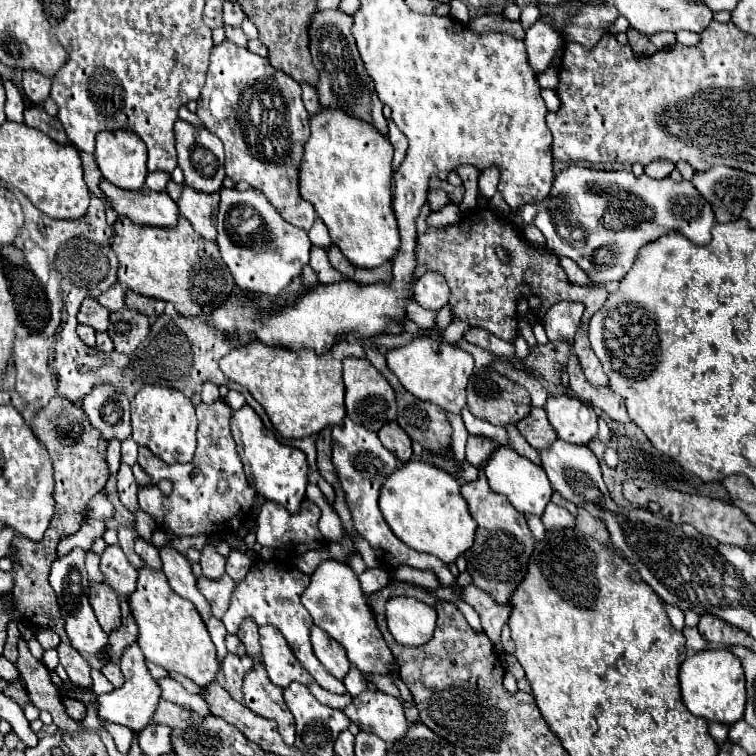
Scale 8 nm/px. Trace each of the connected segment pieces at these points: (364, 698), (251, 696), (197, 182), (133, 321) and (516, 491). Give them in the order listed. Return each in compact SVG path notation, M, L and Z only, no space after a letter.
M364 691L344 709L348 719L356 723L362 731L374 733L388 745L402 739L408 731L408 721L400 699L386 695L382 691Z
M256 665L244 677L244 705L260 717L274 719L278 723L278 731L288 745L294 745L294 717L282 699L282 689L276 687L264 669L264 665Z
M186 121L174 123L174 135L176 135L176 151L178 151L178 167L184 173L184 185L204 191L204 193L216 193L222 187L224 181L224 147L216 135L212 135L206 129L194 127Z
M122 309L110 313L110 327L108 335L114 341L114 349L118 353L132 353L136 347L146 339L150 331L148 319L136 311Z
M500 445L500 451L492 453L492 459L486 459L484 465L484 475L492 487L492 491L502 493L508 497L508 501L520 511L520 513L530 513L530 515L542 515L544 507L550 501L552 487L548 483L548 477L544 475L544 469L532 463L530 459L518 455L514 449Z

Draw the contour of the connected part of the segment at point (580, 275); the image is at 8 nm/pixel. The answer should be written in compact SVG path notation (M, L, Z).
M562 257L562 259L560 259L560 265L562 265L562 269L566 271L568 279L572 281L572 283L576 283L576 285L604 285L604 283L592 281L592 279L588 277L588 273L586 273L584 269L580 269L572 259Z

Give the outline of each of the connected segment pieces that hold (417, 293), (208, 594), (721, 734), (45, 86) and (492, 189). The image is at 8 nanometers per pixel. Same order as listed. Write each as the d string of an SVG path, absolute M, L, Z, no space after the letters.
M436 271L424 273L414 285L414 297L424 309L442 309L448 303L448 295L450 291L446 279L442 275L436 275Z
M222 575L222 579L216 579L216 581L206 579L206 577L198 579L198 589L206 597L206 601L212 607L214 617L218 617L218 619L222 619L222 615L226 613L234 587L236 587L236 583L228 575Z
M710 725L710 735L712 735L712 739L722 747L724 743L726 743L726 739L728 739L728 725Z
M24 71L22 75L22 91L32 103L44 103L50 95L52 81L38 71Z
M488 167L480 173L480 181L478 181L478 193L484 195L486 199L490 199L496 191L498 191L498 185L496 185L496 173L500 173L498 169L494 167Z

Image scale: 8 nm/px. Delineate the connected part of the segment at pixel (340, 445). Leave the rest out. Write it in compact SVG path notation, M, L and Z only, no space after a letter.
M344 419L342 431L332 431L332 465L336 467L336 475L340 479L340 487L344 491L346 503L352 513L354 529L358 531L360 537L364 537L370 547L376 547L376 555L382 561L382 565L408 565L420 570L431 570L437 576L442 586L451 586L456 580L448 569L446 563L440 559L428 555L428 553L418 553L404 545L388 527L384 521L380 509L378 509L378 491L384 485L386 477L392 475L392 471L398 467L396 457L380 443L378 435L368 431L366 427L356 425L352 419Z

